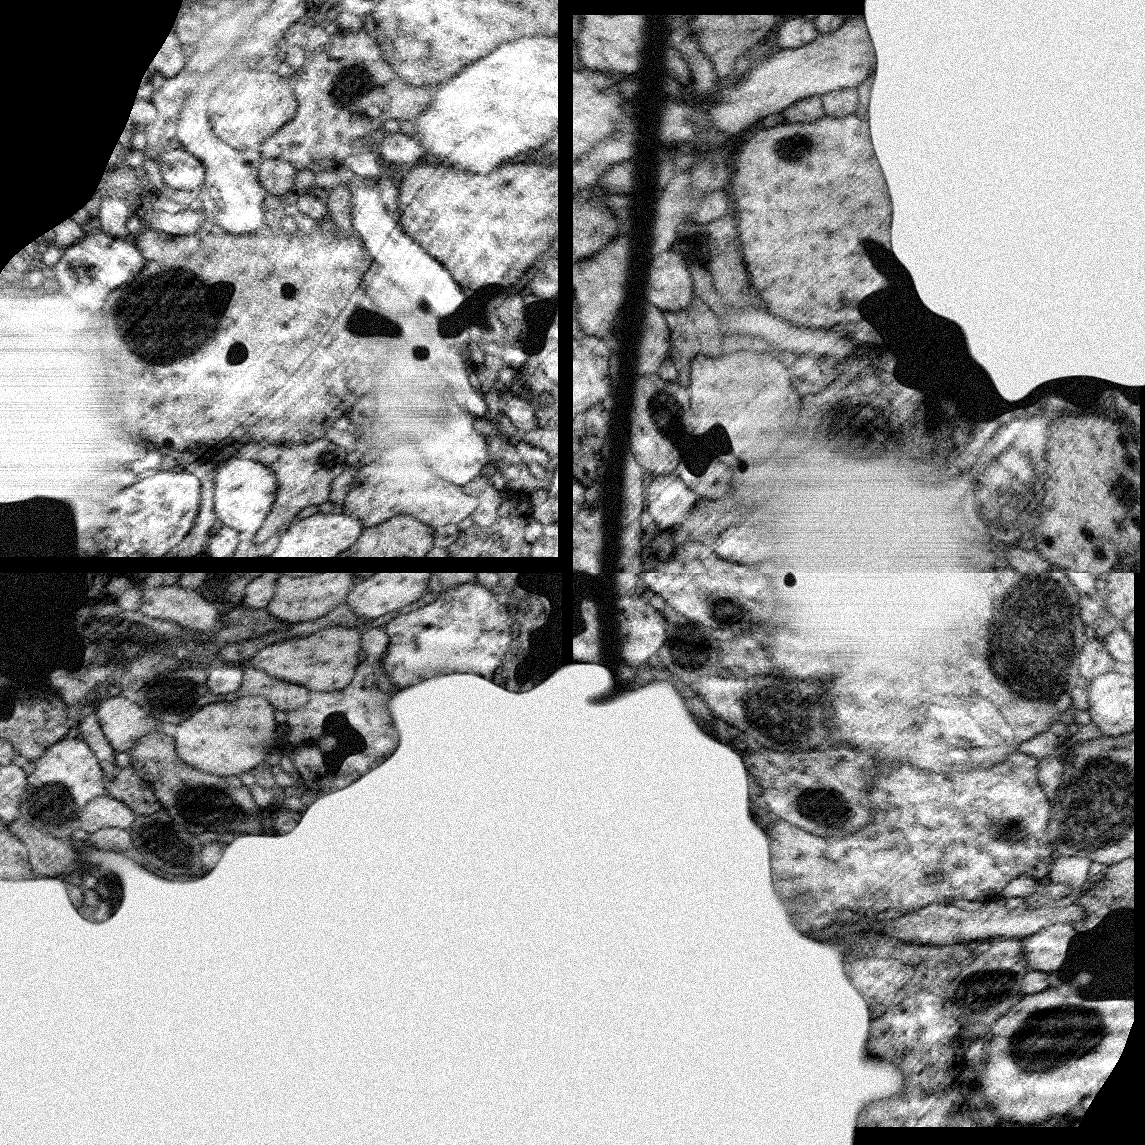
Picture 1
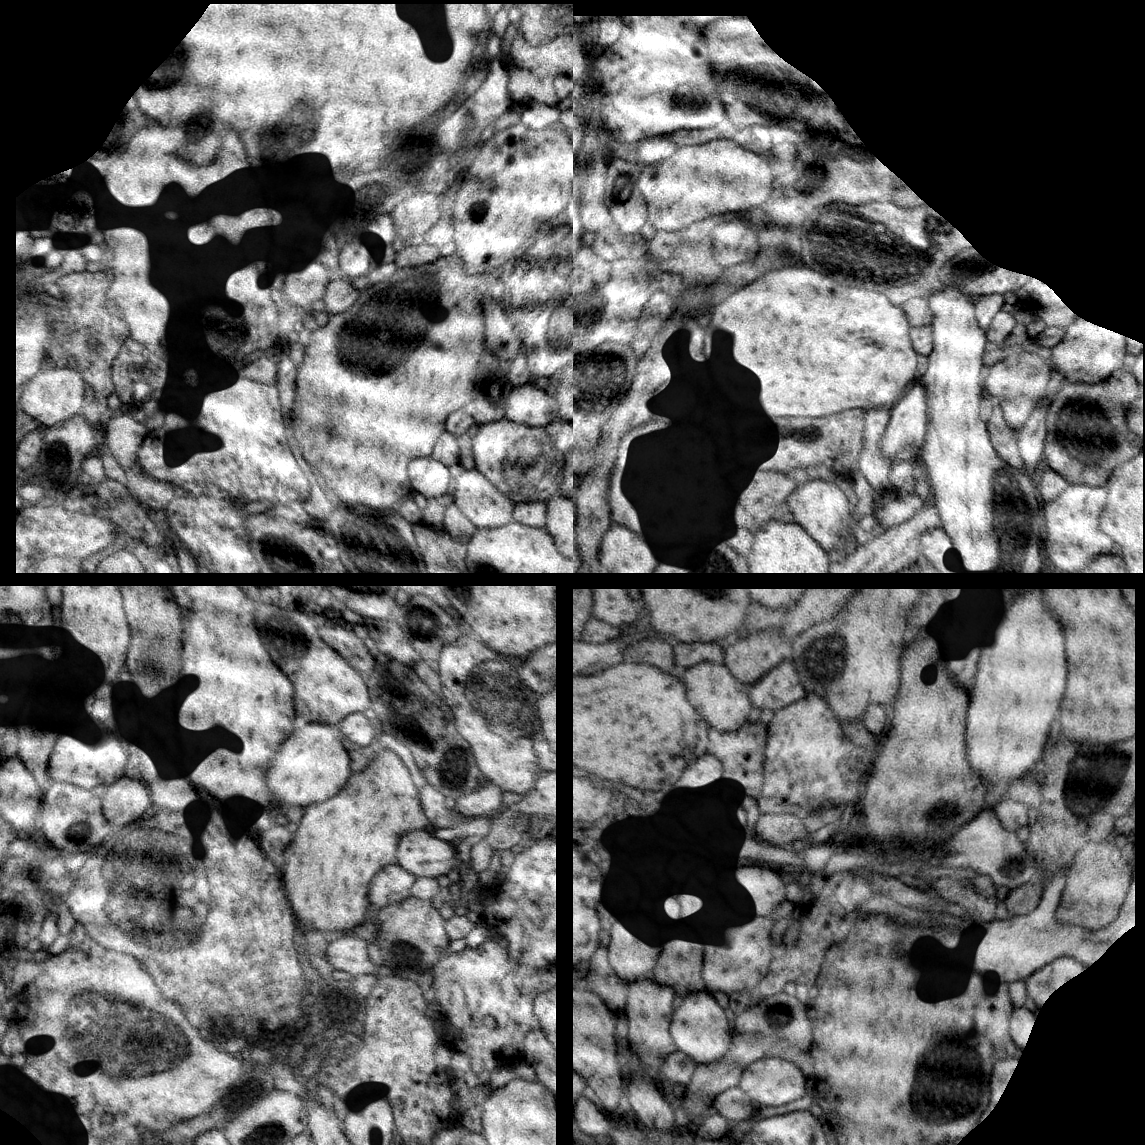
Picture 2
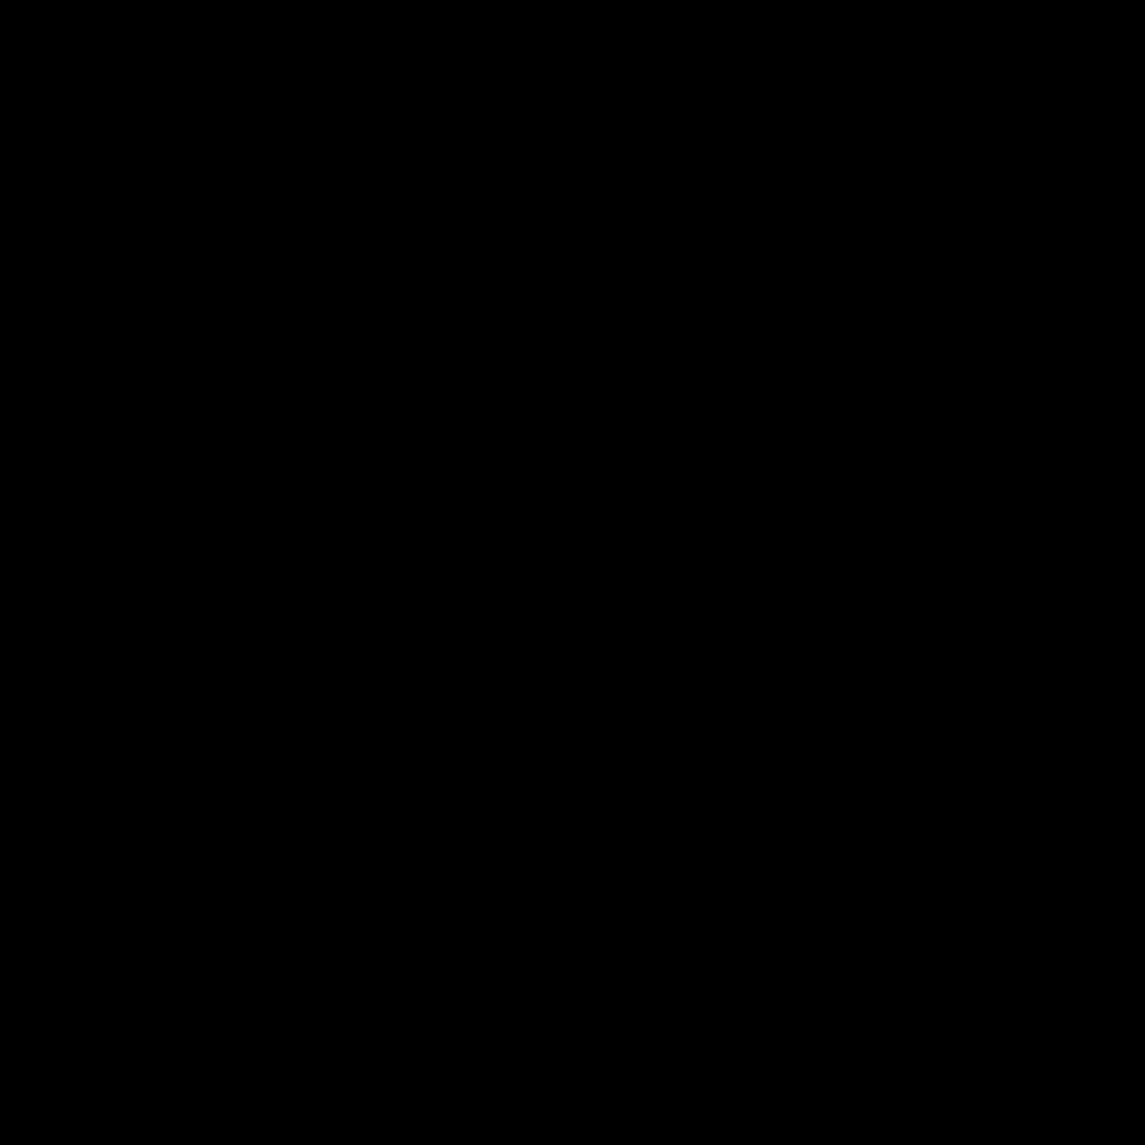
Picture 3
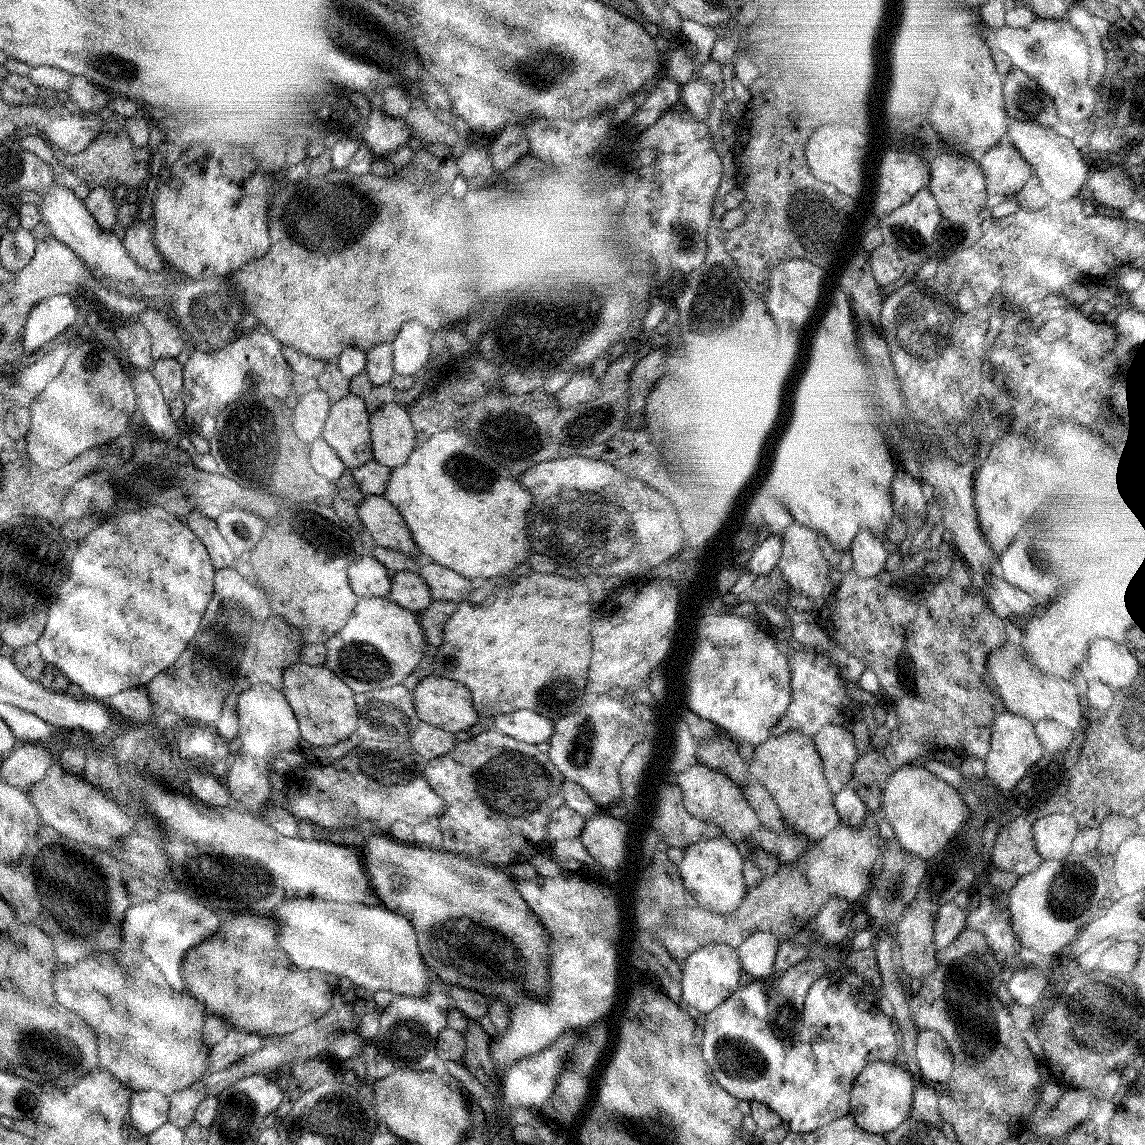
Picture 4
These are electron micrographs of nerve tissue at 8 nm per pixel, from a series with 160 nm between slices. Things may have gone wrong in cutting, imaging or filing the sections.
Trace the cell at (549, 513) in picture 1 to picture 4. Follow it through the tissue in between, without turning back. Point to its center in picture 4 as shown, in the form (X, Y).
(527, 726)

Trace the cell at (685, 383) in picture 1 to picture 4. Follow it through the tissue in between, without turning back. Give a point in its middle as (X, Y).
(282, 641)

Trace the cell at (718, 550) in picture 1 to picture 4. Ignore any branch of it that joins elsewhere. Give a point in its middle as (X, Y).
(387, 527)

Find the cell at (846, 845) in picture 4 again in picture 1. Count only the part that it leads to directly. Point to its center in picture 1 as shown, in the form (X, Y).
(306, 470)

